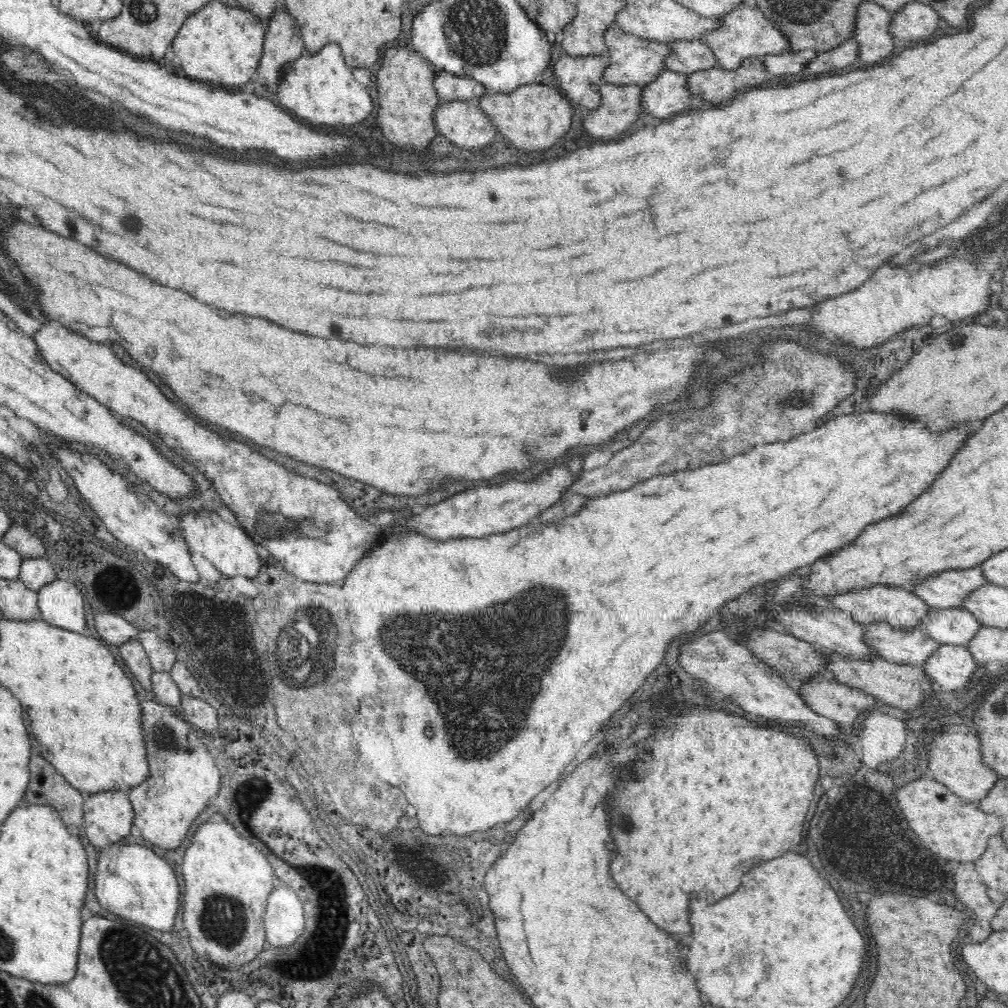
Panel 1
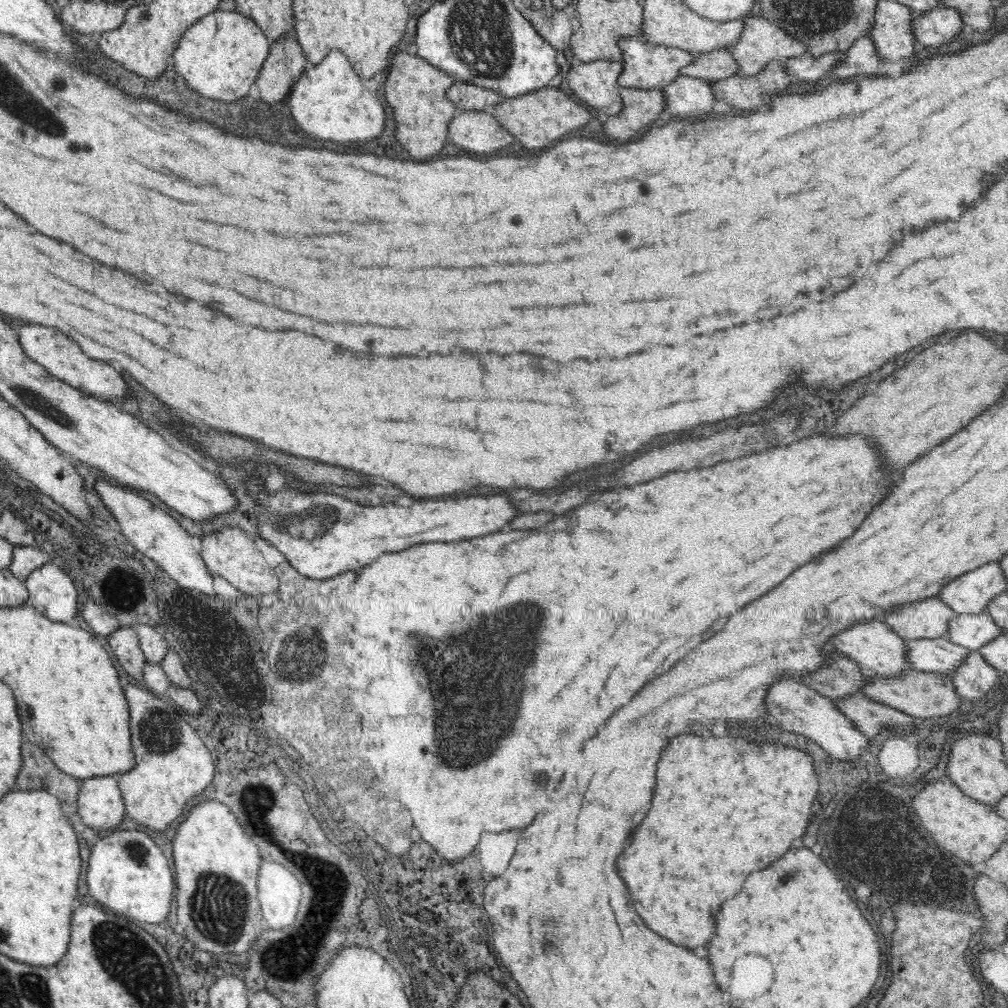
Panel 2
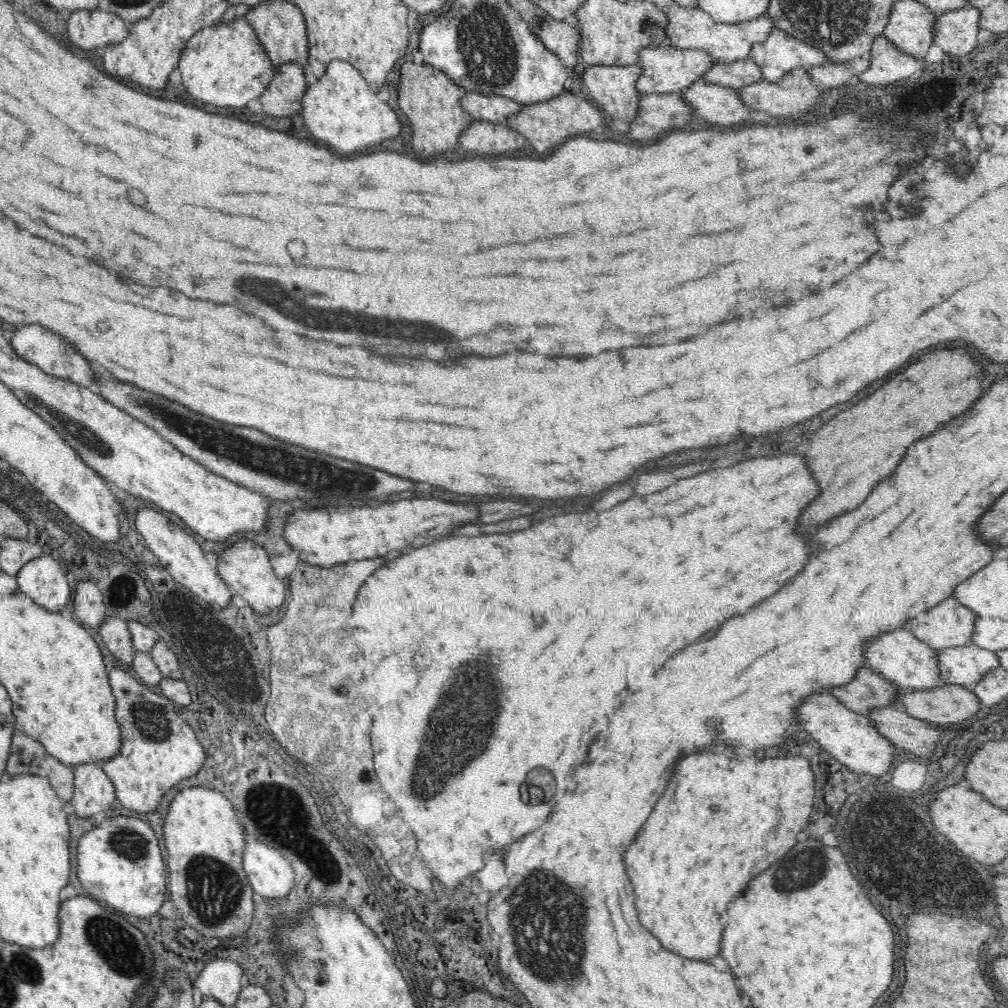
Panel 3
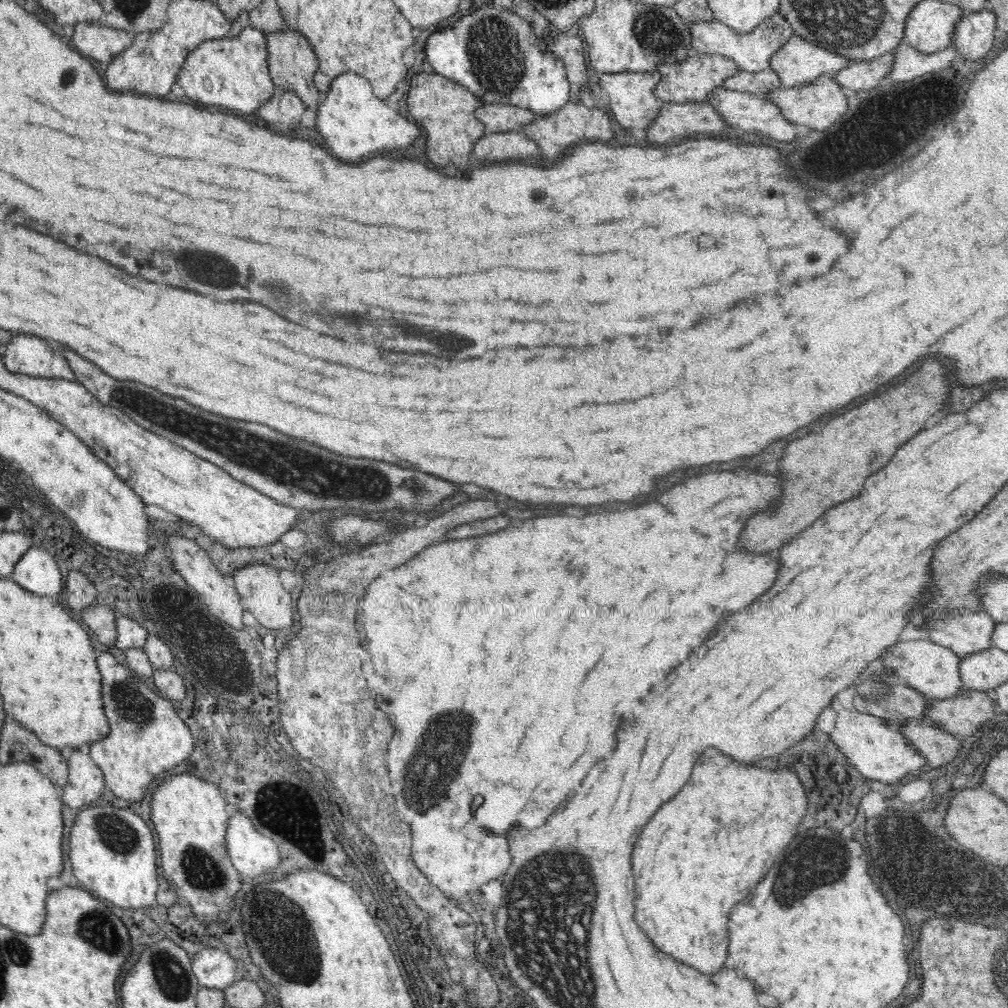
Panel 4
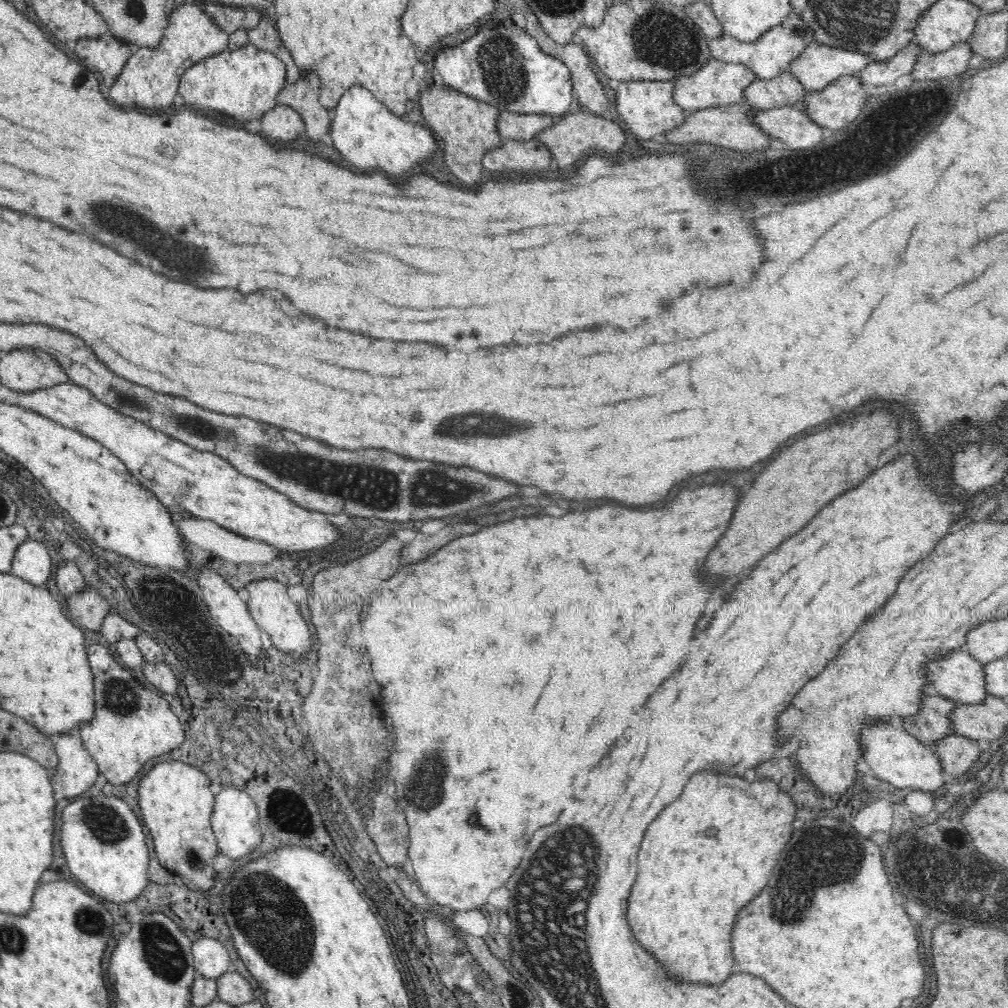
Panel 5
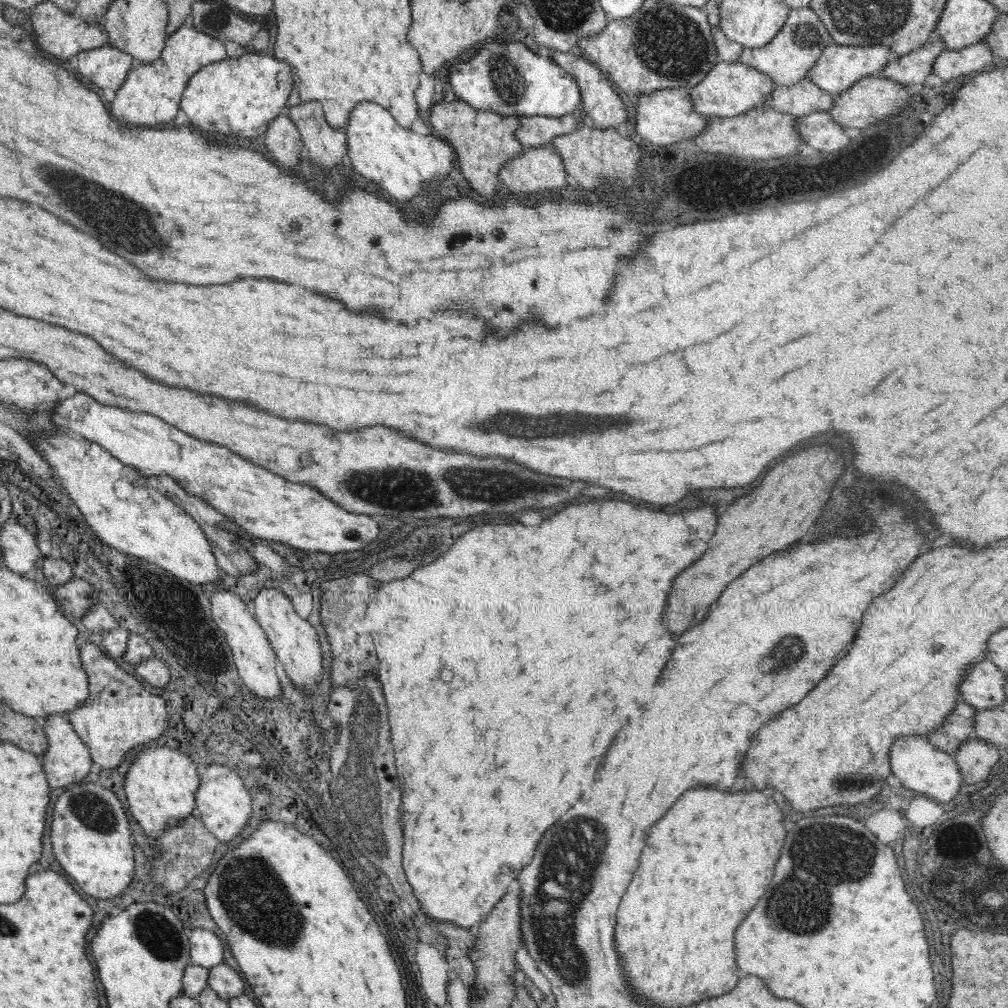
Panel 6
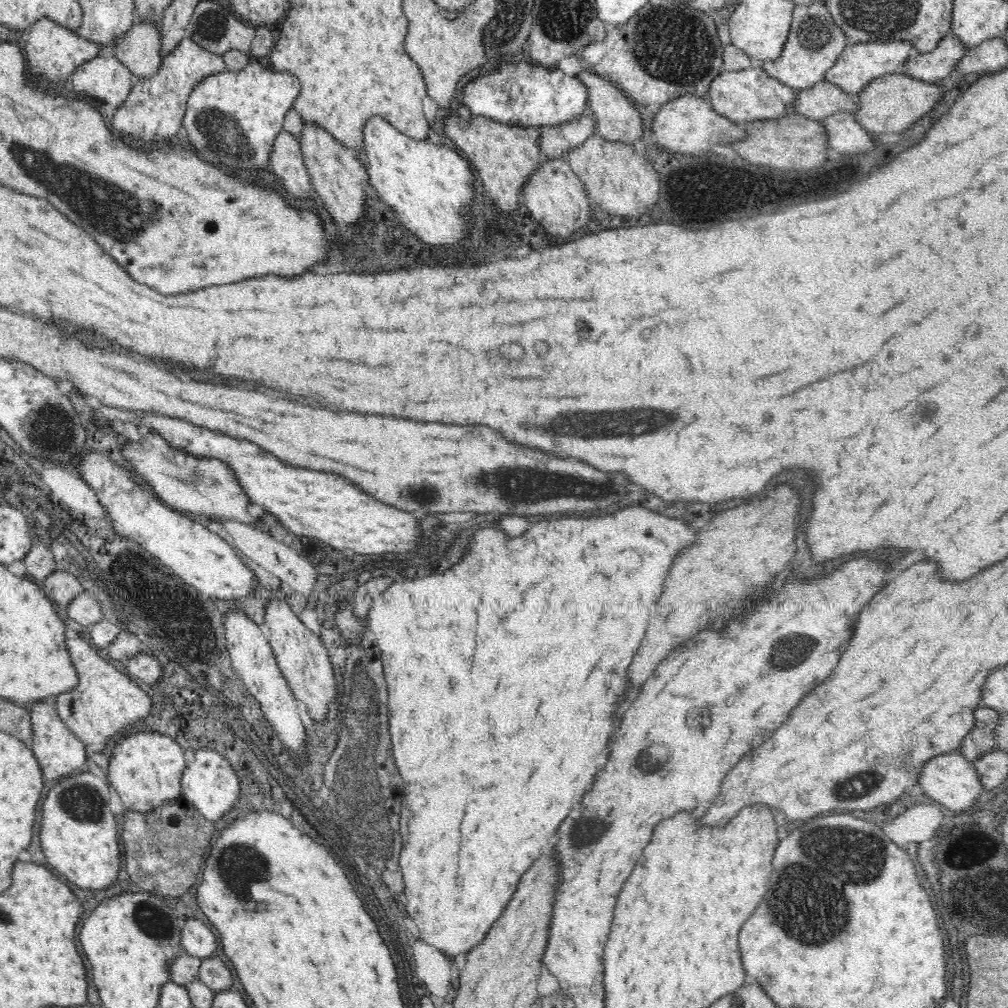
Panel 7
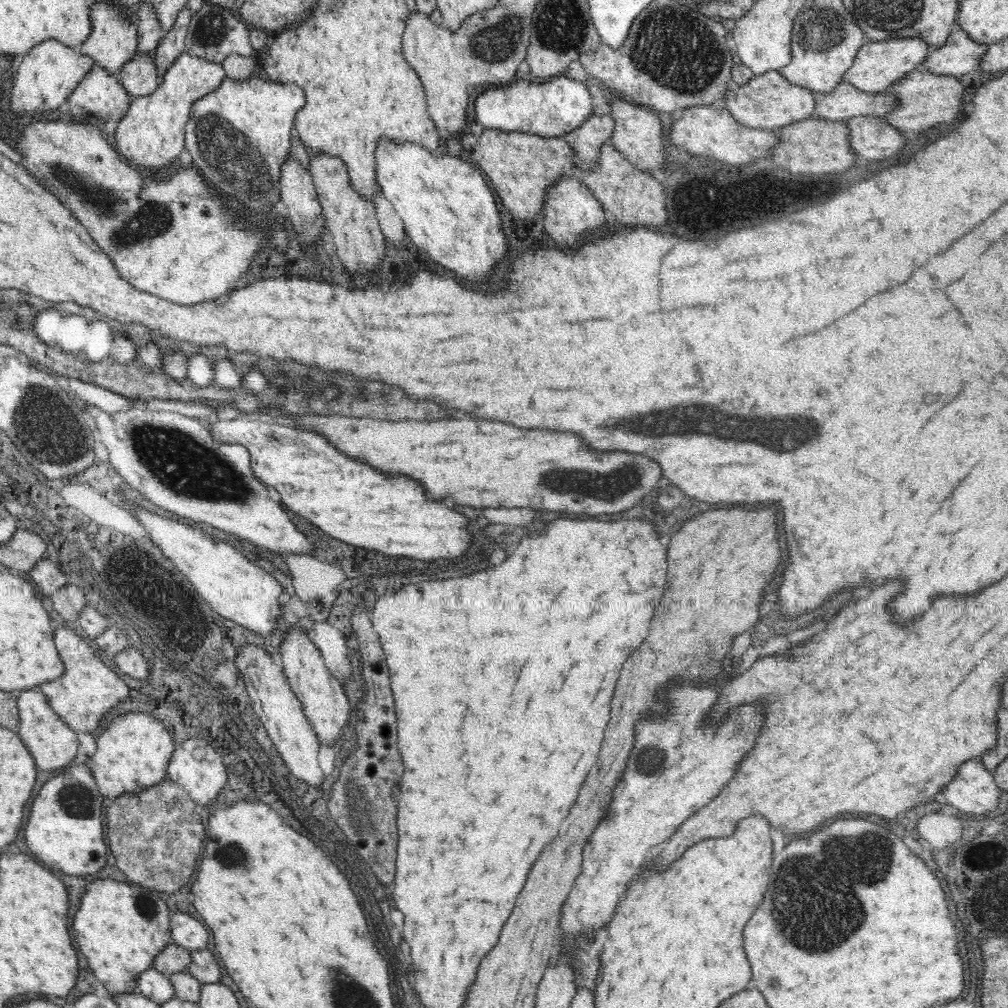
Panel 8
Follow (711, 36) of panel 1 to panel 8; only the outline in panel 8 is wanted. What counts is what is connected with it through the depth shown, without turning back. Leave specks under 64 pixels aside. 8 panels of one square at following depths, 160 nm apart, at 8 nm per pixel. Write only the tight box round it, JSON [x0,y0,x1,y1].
[843,38,932,92]

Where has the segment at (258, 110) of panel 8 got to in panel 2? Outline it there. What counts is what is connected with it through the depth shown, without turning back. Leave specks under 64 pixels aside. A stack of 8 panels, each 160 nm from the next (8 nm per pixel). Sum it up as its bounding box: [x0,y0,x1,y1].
[174,9,271,109]

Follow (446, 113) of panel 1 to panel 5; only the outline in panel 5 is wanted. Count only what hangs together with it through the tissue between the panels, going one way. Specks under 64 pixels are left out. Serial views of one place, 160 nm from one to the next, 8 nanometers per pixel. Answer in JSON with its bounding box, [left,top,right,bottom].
[484,140,553,172]

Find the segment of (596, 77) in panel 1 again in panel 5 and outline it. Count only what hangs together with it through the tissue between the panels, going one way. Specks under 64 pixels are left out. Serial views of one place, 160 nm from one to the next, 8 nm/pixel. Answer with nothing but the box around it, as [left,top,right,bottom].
[613,81,687,140]

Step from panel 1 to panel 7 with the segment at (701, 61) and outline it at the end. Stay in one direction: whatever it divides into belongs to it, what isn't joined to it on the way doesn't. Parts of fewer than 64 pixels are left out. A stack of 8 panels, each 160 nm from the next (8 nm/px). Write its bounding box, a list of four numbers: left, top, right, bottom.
[796,80,857,121]

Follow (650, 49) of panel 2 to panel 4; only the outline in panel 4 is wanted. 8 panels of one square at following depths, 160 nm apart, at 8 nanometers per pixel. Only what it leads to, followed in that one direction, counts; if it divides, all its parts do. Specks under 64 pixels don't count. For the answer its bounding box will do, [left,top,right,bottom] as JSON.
[655,53,739,104]

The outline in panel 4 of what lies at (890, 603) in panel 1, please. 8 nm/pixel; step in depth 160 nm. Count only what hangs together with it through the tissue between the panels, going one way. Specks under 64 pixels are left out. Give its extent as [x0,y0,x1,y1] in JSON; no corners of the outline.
[928,610,997,660]

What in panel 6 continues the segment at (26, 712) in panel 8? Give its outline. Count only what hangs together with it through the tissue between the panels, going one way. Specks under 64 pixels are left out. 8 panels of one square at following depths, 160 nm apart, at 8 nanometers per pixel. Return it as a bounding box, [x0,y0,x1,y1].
[40,714,93,789]

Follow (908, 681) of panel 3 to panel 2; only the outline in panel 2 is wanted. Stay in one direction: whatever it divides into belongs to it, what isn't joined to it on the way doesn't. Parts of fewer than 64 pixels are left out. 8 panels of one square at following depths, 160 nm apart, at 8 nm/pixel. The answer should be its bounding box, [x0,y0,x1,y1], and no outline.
[832,618,912,679]

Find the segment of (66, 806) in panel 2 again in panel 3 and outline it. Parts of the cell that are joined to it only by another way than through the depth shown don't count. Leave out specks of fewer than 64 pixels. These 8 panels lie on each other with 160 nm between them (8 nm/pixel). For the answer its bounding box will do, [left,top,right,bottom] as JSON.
[6,730,74,801]

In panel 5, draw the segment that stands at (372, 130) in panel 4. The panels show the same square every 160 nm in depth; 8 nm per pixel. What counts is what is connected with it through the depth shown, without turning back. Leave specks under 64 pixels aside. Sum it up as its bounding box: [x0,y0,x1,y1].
[329,86,439,180]

